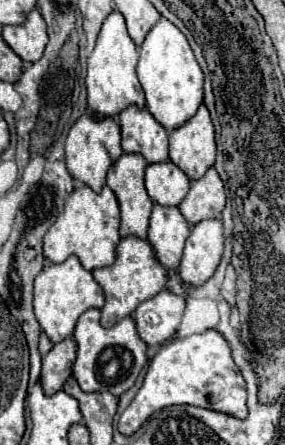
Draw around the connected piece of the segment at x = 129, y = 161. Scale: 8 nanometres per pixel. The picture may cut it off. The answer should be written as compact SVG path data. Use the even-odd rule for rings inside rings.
M122 154L108 170L108 188L116 194L120 204L120 236L146 238L152 200L144 188L146 160L140 154Z

